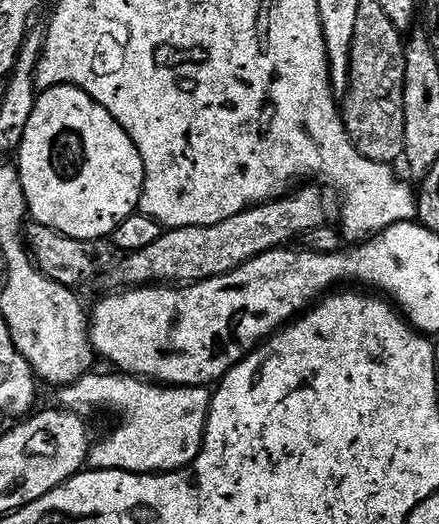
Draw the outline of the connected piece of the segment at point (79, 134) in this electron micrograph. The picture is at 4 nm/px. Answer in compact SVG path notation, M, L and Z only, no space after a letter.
M61 84L55 88L39 91L38 101L32 110L32 118L28 118L28 130L24 130L24 142L18 147L16 153L16 167L20 174L20 182L24 186L29 219L35 224L43 224L65 236L71 236L77 240L106 240L113 237L116 226L120 226L120 222L124 222L139 211L138 203L142 197L142 187L146 177L140 150L136 150L132 138L120 126L120 122L116 122L116 118L112 118L112 114L104 110L104 106L100 106L87 92L71 84Z

